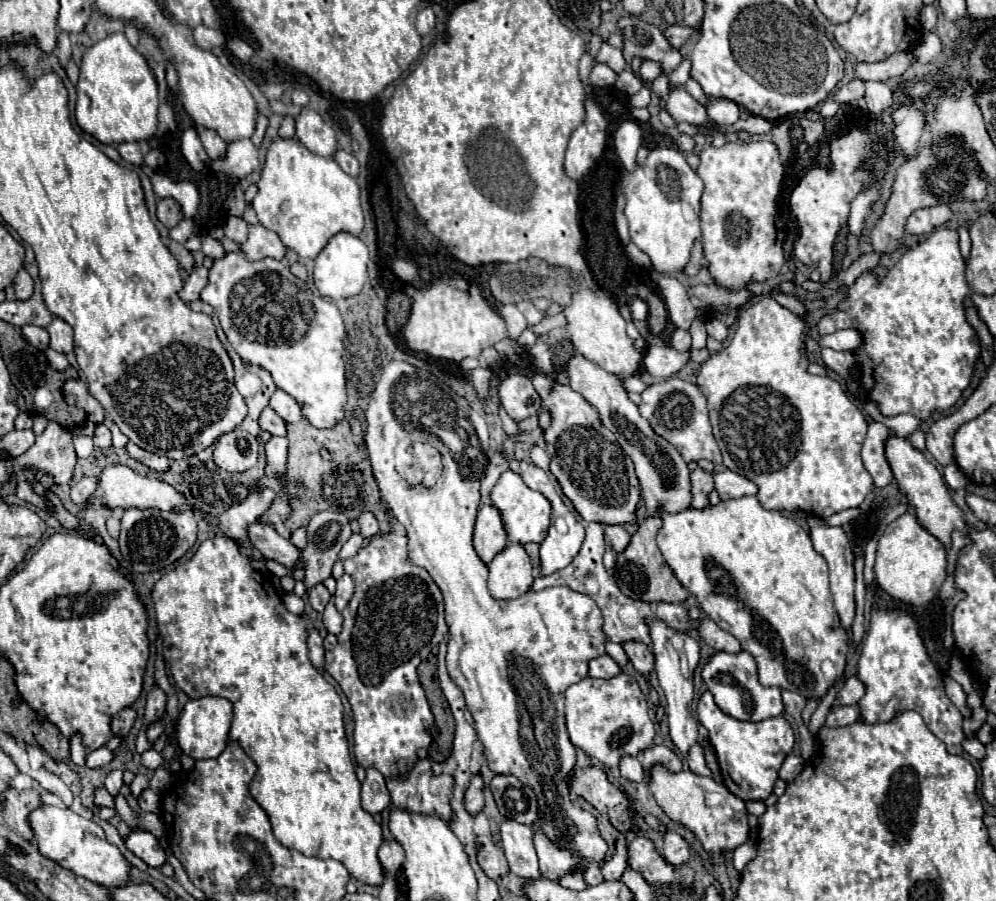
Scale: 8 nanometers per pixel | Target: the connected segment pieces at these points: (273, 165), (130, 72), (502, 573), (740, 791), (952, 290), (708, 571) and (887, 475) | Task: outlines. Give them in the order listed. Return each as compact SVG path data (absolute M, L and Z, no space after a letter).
M277 136L271 140L261 178L257 180L253 210L259 222L277 232L281 242L301 258L315 258L337 232L361 234L363 228L363 210L355 178L345 174L331 156L311 154L297 138Z
M123 32L109 34L83 54L77 82L75 120L101 144L149 140L157 130L157 82L145 58L127 42Z
M509 544L489 564L489 592L497 600L513 600L531 590L531 560L521 544Z
M709 692L701 696L697 716L699 722L709 730L709 742L715 750L717 762L721 766L723 784L729 788L729 792L733 792L741 800L765 800L773 792L777 770L795 742L789 722L783 716L767 718L763 722L735 720L717 708Z
M939 228L923 242L909 248L879 284L869 272L855 280L837 312L823 316L817 324L817 330L819 334L831 334L841 328L855 328L863 334L863 344L853 352L823 348L821 358L829 370L841 374L845 380L849 378L849 368L857 364L867 398L875 400L885 416L907 412L919 420L927 420L931 412L943 412L951 408L971 382L973 366L979 356L979 340L975 330L965 320L963 302L967 296L969 284L965 284L965 262L959 254L959 234L955 228Z
M745 496L745 498L735 498L735 500L723 500L717 506L707 506L705 510L695 510L695 508L687 508L681 512L659 512L659 518L663 520L663 526L657 534L657 544L659 550L663 552L669 568L675 572L677 580L697 598L701 610L725 632L733 634L741 648L747 650L755 662L757 662L757 672L759 672L759 680L763 686L777 686L781 690L791 690L797 694L803 694L805 698L821 698L827 694L835 682L843 676L843 668L845 668L845 658L847 658L847 650L849 650L849 632L841 626L837 610L833 608L833 596L829 592L829 578L827 578L827 562L825 558L813 548L811 538L807 536L809 532L799 526L793 518L785 516L783 512L777 510L765 510L759 500L755 496Z
M869 420L869 430L863 442L861 458L877 488L885 488L893 480L893 472L885 460L885 450L883 450L887 436L889 436L889 430L881 422Z

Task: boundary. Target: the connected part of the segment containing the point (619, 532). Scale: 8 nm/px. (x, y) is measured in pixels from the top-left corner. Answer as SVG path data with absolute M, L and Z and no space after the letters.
M619 524L605 526L605 536L609 538L609 542L611 542L615 552L623 552L625 546L629 544L629 538L631 538L631 534L623 526L619 526Z

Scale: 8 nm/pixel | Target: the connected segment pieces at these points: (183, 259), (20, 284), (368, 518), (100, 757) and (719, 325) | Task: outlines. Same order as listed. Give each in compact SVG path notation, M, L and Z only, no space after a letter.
M169 242L169 246L167 246L171 252L173 252L173 256L177 258L177 262L179 262L179 266L181 266L181 276L185 278L185 276L189 276L189 272L191 272L191 268L193 268L193 256L191 256L191 252L183 246L183 244L179 244L179 242Z
M21 268L13 280L13 288L15 288L15 296L17 300L29 300L33 294L33 280L27 274L25 268Z
M371 512L361 514L361 516L357 518L357 522L359 522L359 526L361 526L361 536L363 536L363 538L369 540L369 538L377 536L379 528L377 528L377 520L375 520L375 516L373 516Z
M97 748L87 754L87 768L101 768L113 760L113 752L109 748Z
M715 318L715 320L707 320L705 324L707 324L707 334L709 334L711 338L715 338L715 340L719 340L719 342L723 342L723 340L727 338L727 334L729 334L727 326L725 326L723 322L719 322L717 318Z

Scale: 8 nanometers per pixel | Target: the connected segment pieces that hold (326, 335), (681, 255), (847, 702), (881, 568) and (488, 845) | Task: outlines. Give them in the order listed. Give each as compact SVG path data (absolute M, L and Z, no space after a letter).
M241 248L213 260L201 300L213 306L239 358L245 364L267 370L275 386L301 404L303 416L315 428L331 428L343 418L347 402L343 362L345 328L341 312L331 300L315 296L281 260L249 262Z
M653 148L645 166L635 174L623 174L621 192L627 198L625 216L629 220L631 240L643 250L657 272L677 274L689 262L693 242L701 236L699 198L703 182L675 148Z
M851 676L851 678L843 684L843 688L837 692L833 708L837 708L837 706L855 706L855 704L861 700L863 694L865 694L863 682L859 682L857 676Z
M905 512L897 520L893 520L885 534L877 544L877 560L875 560L875 578L877 584L895 600L901 600L909 606L925 606L929 604L947 578L947 552L945 546L929 534L915 518L915 514Z
M477 836L477 844L481 844L481 852L477 852L477 862L481 864L481 868L485 868L485 874L493 880L505 876L509 872L509 866L503 856L503 848L495 840L495 836Z

